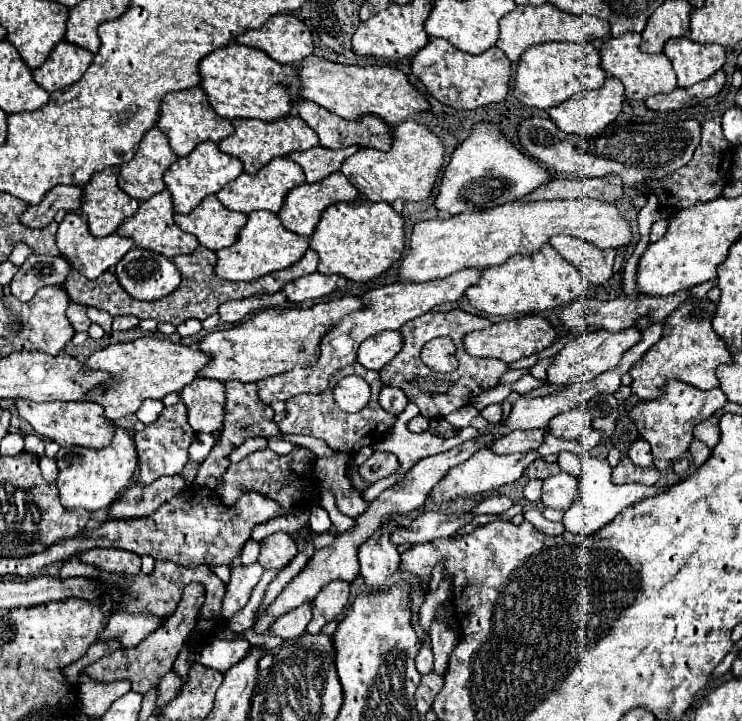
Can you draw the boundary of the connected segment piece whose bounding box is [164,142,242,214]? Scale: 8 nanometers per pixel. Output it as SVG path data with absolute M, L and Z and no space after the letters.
M202 142L198 144L190 156L178 158L164 174L164 184L172 194L172 202L174 202L174 212L176 214L186 214L192 212L204 196L208 194L216 194L220 192L220 188L224 184L228 184L230 180L238 178L242 174L242 162L230 154L220 152L218 144L212 142Z

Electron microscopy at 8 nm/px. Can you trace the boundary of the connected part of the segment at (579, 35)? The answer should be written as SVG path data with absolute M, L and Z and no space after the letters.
M546 2L542 6L516 6L510 14L502 16L500 20L500 38L496 42L498 48L504 50L504 54L516 62L520 54L540 42L594 42L610 34L610 24L602 22L600 18L594 16L576 16L576 14L566 14L564 10L558 10L554 4Z

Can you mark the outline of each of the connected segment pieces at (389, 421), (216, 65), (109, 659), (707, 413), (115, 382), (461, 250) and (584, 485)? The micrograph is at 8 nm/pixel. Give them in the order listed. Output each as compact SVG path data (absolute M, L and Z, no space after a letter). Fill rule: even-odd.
M350 364L342 370L338 370L332 380L330 380L330 388L322 394L298 394L296 398L290 398L286 400L286 418L278 422L282 434L304 434L304 436L314 436L314 438L320 438L324 440L332 450L336 452L344 452L344 454L350 454L350 452L358 452L364 444L366 446L372 446L374 438L376 438L376 430L378 430L378 438L382 434L386 434L398 416L386 412L380 404L378 404L378 390L380 390L380 378L378 378L378 372L376 370L366 370L362 364ZM346 374L358 374L360 378L364 378L368 384L370 384L370 390L372 390L372 396L370 396L370 402L362 408L362 412L358 414L348 414L344 410L340 410L336 404L334 404L334 398L332 398L332 390L334 386L338 384L340 378L344 378Z
M236 42L216 48L208 56L200 60L200 88L206 92L210 106L214 112L222 118L258 118L264 122L272 122L278 118L284 118L292 112L292 102L298 100L298 78L296 78L296 68L292 66L282 66L274 62L270 56L260 52L258 48L248 48L240 46Z
M190 584L184 590L184 596L176 608L176 612L172 616L168 616L162 626L158 630L154 630L154 634L148 634L148 638L144 638L138 646L134 648L118 648L116 652L100 658L98 662L86 666L82 672L90 678L94 678L96 682L114 682L114 680L128 680L132 684L134 692L146 694L148 690L156 688L158 680L172 670L180 648L184 646L190 630L194 628L194 622L198 618L198 610L200 604L204 602L204 588L200 584Z
M672 380L664 386L664 394L650 402L640 402L630 410L630 418L636 422L638 434L652 446L654 458L664 460L678 460L684 456L692 442L692 430L698 422L708 420L714 412L718 412L726 404L726 396L720 388L714 390L700 390L690 384Z
M152 336L138 338L128 344L112 344L94 352L84 364L88 370L102 370L110 374L110 382L90 390L86 398L100 404L108 420L132 416L146 398L162 400L170 392L182 392L182 388L198 376L200 368L204 368L208 360L210 358L200 350Z
M576 198L576 200L540 200L540 202L510 202L498 208L488 208L480 212L464 212L458 216L452 216L448 220L428 220L418 222L412 230L410 238L410 252L404 258L398 276L400 282L428 282L436 278L446 278L458 270L464 268L490 268L504 264L512 254L534 254L542 248L542 244L548 242L554 234L570 234L576 238L582 238L598 248L618 248L626 246L632 238L628 222L620 216L618 208L608 202L592 200L592 198Z
M552 432L544 438L542 446L538 447L538 456L544 458L548 454L558 454L560 450L572 450L574 454L578 454L582 464L582 476L579 479L578 485L578 497L572 503L572 506L566 510L564 514L564 526L568 532L574 532L574 534L580 534L580 536L588 536L588 534L594 534L598 532L600 528L604 528L606 524L610 524L616 514L620 514L624 508L648 498L648 496L656 496L664 490L668 490L668 486L644 486L644 484L622 484L622 486L614 486L612 480L610 480L610 464L606 460L598 460L598 458L592 458L588 452L584 452L582 444L580 442L568 442L568 440L560 440L556 436L552 436Z

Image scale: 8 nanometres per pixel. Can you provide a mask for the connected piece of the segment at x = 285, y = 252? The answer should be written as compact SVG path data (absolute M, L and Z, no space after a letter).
M250 212L248 222L242 226L238 240L226 248L216 250L218 262L214 266L214 272L224 280L254 280L264 274L284 270L292 264L296 264L308 248L308 240L304 236L298 236L290 230L286 230L278 216L272 212Z

